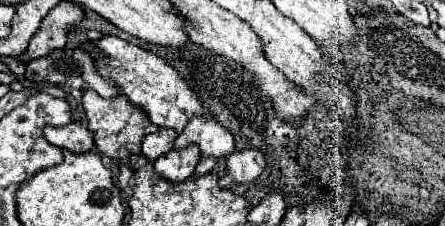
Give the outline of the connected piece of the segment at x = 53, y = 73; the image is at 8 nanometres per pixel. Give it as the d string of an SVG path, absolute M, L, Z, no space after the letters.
M78 48L56 50L46 58L30 62L26 66L25 77L30 82L66 84L80 90L90 88L104 98L118 94L118 86L110 86L106 78L98 78L98 74L94 74L94 62L90 62L90 54Z

